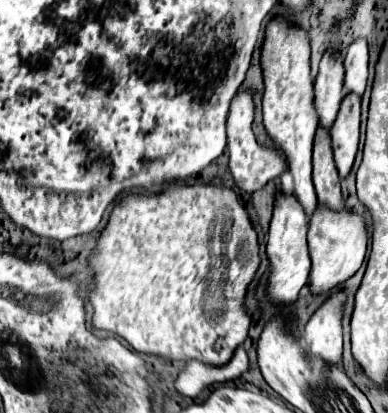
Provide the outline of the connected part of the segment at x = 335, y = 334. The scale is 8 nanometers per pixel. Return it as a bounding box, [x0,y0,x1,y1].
[304,288,346,364]

